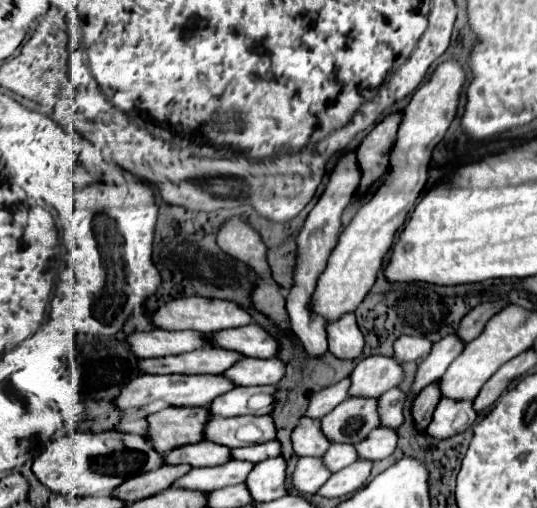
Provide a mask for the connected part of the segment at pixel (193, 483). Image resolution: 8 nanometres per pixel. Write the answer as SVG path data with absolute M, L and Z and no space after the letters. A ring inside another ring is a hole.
M229 460L223 466L215 468L193 468L183 480L179 480L177 486L191 488L191 490L203 490L203 492L213 492L231 484L241 484L247 480L253 464L243 462L243 460Z

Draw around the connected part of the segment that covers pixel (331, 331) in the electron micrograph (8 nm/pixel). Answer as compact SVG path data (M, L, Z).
M347 312L339 320L327 324L327 340L329 352L337 358L357 358L363 352L363 334L357 328L355 314Z

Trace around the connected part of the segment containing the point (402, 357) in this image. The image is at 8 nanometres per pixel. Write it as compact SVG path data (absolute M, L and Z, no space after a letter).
M399 336L395 340L395 360L397 362L411 362L411 360L419 360L425 358L431 352L431 342L427 338L419 338L419 336Z

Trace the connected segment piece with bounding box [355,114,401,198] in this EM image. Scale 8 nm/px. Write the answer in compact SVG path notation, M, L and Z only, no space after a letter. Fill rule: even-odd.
M391 114L383 118L357 148L355 154L357 154L359 172L361 172L361 180L355 190L357 198L363 198L365 192L371 188L371 184L383 178L383 174L387 172L387 164L389 164L387 152L395 142L399 120L401 120L401 114Z

